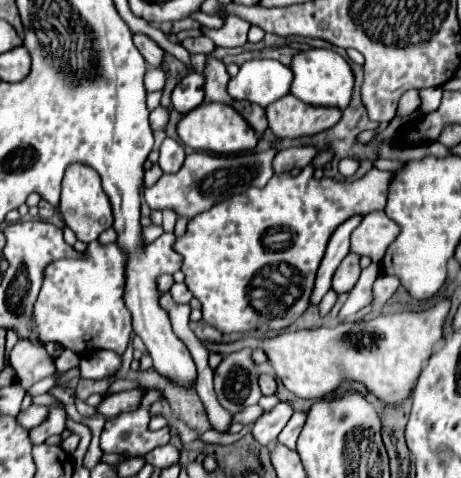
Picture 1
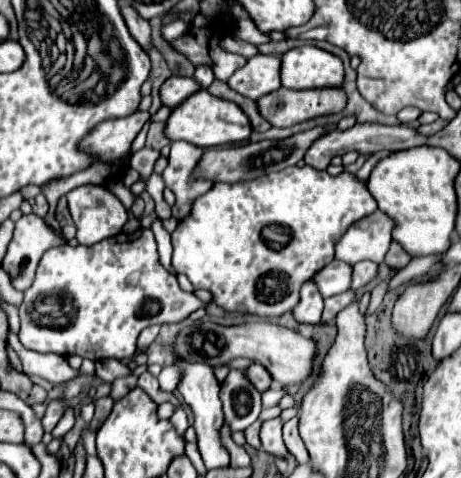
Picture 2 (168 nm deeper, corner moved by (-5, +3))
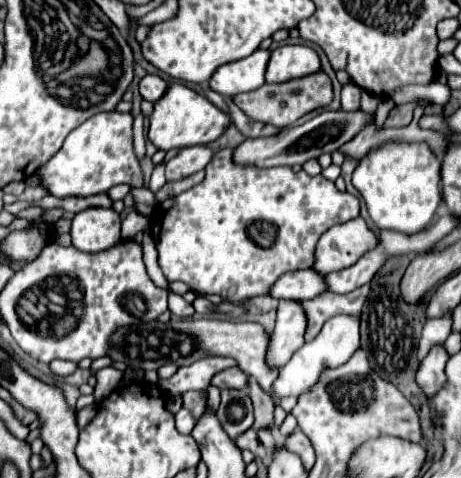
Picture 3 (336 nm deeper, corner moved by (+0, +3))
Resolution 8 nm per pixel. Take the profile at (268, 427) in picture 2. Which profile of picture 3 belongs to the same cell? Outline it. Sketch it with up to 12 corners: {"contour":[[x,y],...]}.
{"contour":[[252,377],[248,395],[254,403],[254,429],[274,423],[274,401]]}

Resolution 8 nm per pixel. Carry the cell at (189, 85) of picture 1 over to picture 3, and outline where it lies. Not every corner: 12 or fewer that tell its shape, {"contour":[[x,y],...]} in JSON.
{"contour":[[158,75],[140,79],[140,95],[158,101],[166,91],[166,81]]}

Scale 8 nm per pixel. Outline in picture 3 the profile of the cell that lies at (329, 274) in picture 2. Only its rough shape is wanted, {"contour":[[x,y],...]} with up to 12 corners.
{"contour":[[312,269],[284,273],[274,299],[308,299],[326,293]]}

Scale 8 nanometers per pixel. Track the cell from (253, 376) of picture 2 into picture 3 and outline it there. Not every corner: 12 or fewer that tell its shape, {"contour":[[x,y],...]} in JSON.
{"contour":[[240,367],[216,373],[210,385],[218,389],[244,389],[248,377]]}

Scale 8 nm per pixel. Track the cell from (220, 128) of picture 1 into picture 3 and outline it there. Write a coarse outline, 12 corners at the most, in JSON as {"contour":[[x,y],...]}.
{"contour":[[182,83],[150,113],[162,151],[218,139],[230,117]]}

